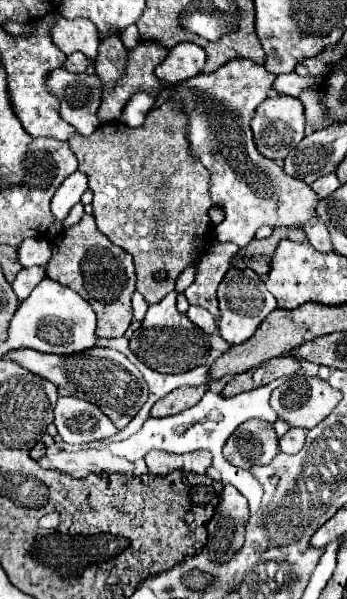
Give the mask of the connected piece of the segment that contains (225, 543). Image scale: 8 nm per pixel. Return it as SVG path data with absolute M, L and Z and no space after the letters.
M229 484L223 486L215 514L205 524L209 532L207 548L213 560L225 562L237 548L241 548L247 520L249 520L249 506L245 496L241 496L241 492Z

